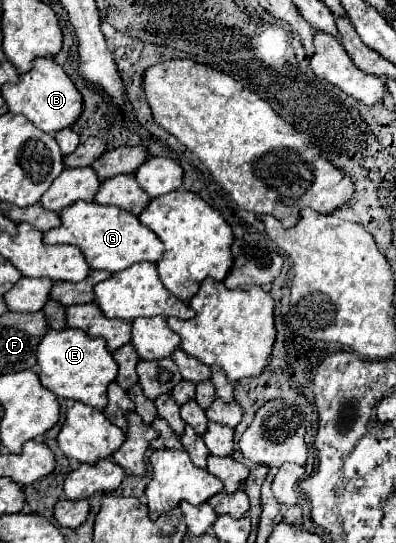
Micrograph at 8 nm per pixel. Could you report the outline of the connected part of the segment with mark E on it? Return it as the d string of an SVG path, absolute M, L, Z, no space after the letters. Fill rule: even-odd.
M77 328L49 330L37 346L37 366L41 384L59 398L79 400L87 406L103 410L107 404L105 388L117 376L117 362L105 348L103 338L91 338Z

